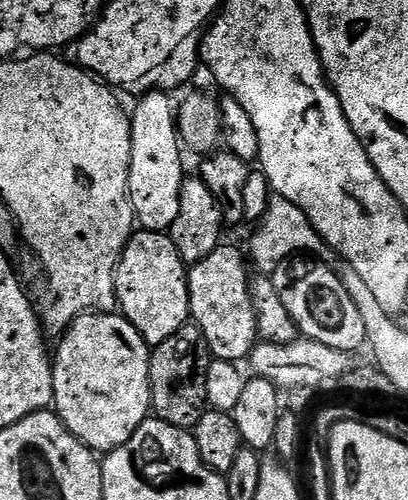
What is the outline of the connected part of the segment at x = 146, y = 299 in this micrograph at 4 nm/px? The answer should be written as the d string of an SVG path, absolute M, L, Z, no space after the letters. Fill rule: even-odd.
M135 232L126 245L114 276L118 309L136 331L153 347L172 339L191 320L188 266L180 259L176 243L166 233Z

